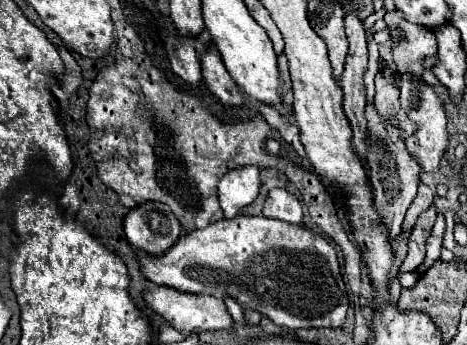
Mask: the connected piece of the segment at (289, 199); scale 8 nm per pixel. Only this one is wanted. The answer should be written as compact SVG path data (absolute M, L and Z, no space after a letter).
M273 188L265 200L263 216L283 220L289 224L301 224L301 218L303 218L301 202L293 194L289 194L287 190Z

